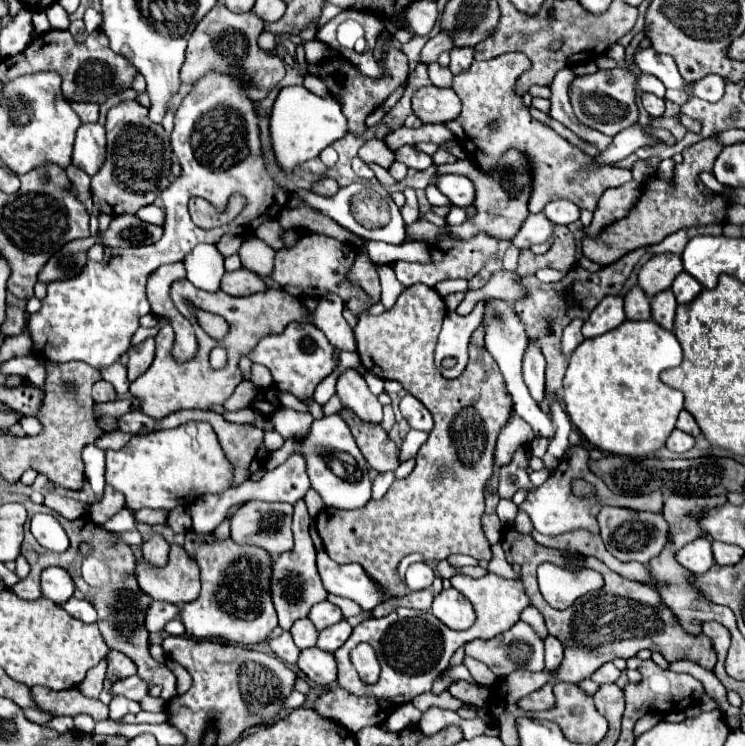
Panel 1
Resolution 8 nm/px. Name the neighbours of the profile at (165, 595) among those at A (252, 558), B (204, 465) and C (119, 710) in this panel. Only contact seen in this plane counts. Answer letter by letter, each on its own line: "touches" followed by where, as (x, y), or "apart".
A: touches (198, 575)
B: apart
C: apart

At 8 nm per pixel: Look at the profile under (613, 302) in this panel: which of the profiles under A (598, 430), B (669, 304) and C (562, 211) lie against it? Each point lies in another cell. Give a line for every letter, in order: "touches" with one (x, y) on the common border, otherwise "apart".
A: touches (606, 331)
B: apart
C: apart

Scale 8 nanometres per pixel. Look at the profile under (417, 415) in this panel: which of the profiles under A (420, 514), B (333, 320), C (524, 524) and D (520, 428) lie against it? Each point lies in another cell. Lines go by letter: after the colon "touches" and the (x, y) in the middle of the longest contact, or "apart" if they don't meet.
A: touches (425, 407)
B: apart
C: apart
D: apart

